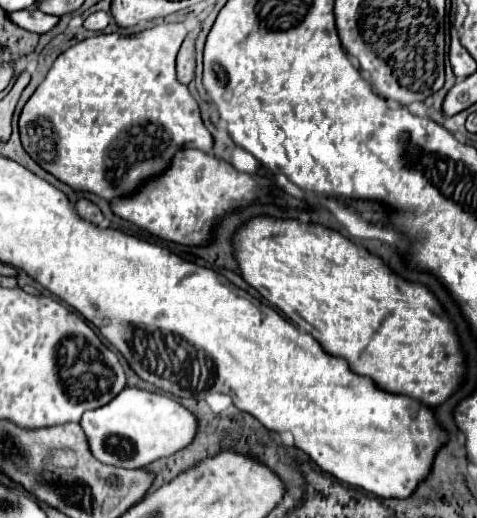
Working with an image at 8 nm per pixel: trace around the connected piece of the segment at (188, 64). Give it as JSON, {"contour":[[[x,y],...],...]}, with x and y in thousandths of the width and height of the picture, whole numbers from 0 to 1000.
{"contour":[[[415,52],[390,71],[390,79],[382,83],[373,110],[369,110],[369,149],[377,160],[394,164],[407,153],[407,79],[415,68]]]}

